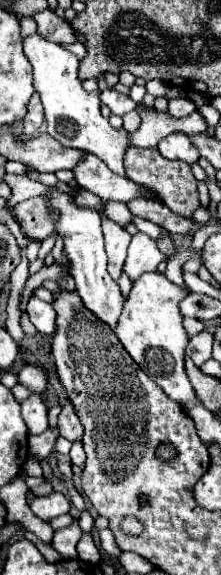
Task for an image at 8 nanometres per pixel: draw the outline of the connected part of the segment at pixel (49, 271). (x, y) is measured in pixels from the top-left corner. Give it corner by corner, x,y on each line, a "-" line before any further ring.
50,264
50,266
42,266
36,274
32,274
26,284
24,284
24,290
22,290
22,298
20,298
20,312
24,312
24,306
26,306
26,300
28,296
32,294
34,288
42,286
46,280
54,280
54,282
64,282
68,276
68,268
64,268
62,264

